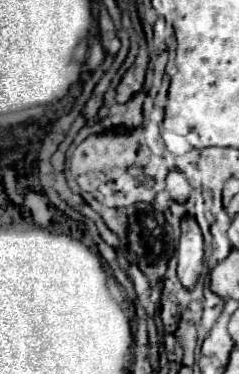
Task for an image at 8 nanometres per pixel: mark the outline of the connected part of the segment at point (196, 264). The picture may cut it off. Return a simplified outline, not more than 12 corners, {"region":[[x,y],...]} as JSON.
{"region":[[181,219],[177,275],[191,289],[203,269],[203,235]]}

